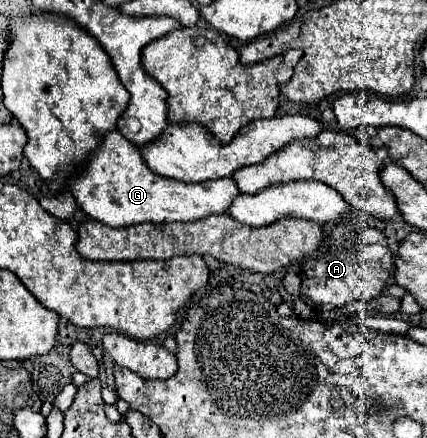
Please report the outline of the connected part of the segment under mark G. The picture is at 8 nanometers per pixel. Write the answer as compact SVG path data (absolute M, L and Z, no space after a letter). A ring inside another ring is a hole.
M116 129L104 135L102 143L94 155L90 155L88 163L80 165L80 169L76 169L76 175L68 179L66 189L92 219L110 227L128 227L146 221L198 221L208 215L226 213L234 197L240 195L230 177L202 183L182 183L178 179L168 179L152 173L142 161L138 147Z

